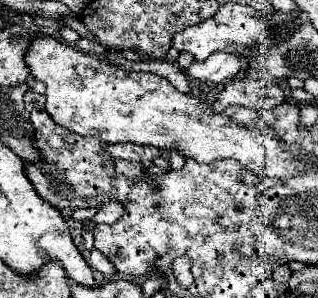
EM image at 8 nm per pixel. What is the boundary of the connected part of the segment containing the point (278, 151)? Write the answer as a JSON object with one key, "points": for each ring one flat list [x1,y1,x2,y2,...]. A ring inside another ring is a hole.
{"points":[[39,35,29,43,25,51,25,63,31,75,37,81,45,83,47,87,45,111,51,115,51,119,57,125,81,137,101,135,105,143,131,141,139,145,153,145,159,149,177,149,181,155,191,157,197,163,213,163,217,159,235,159,241,165,245,165,249,171,257,173,259,177,297,175,297,161,295,161,297,155,291,151,287,143,281,143,279,137,271,129,255,133,237,123,231,123,223,115,211,115,209,105,205,101,177,91,165,77,159,77,155,73,129,73,121,65,111,65,103,59,77,51,69,47,67,43,61,43,59,39,47,37,47,35]]}

